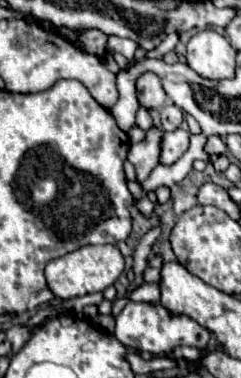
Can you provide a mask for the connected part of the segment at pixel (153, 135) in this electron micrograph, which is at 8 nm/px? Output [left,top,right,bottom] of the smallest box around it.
[128,127,162,183]

